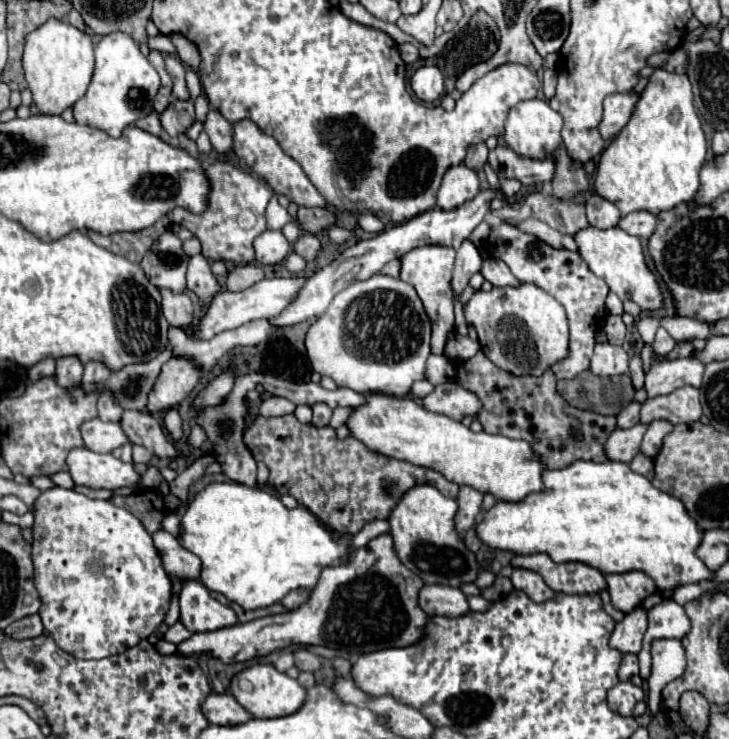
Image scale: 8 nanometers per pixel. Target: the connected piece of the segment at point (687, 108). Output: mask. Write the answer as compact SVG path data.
M654 68L646 88L638 96L628 124L600 156L594 190L606 200L616 200L622 216L636 210L658 214L690 200L698 192L698 174L704 158L706 140L692 104L692 86L688 76Z

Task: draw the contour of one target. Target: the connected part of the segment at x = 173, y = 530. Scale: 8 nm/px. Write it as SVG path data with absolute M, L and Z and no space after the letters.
M166 514L166 516L162 518L162 528L164 528L166 532L178 536L178 532L180 532L180 516L178 516L178 514Z

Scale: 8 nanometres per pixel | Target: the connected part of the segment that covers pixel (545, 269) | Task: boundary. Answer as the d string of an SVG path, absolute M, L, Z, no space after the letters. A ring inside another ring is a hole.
M500 222L498 226L490 228L488 236L488 252L492 258L506 262L510 272L520 282L532 282L546 290L550 296L554 296L566 310L568 326L570 326L570 344L568 344L568 356L552 366L552 372L556 378L572 378L588 368L590 356L596 344L596 330L602 324L606 316L606 296L610 290L606 290L606 282L600 280L596 274L590 272L590 268L584 264L578 252L566 250L566 248L554 248L542 240L538 240L532 234L522 232L516 224Z

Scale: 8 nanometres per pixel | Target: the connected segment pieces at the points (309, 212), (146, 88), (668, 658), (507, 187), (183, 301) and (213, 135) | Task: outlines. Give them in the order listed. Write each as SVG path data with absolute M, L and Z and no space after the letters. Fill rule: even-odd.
M306 206L298 208L298 222L306 232L316 234L318 230L326 228L332 220L334 216L326 208L306 208Z
M112 32L100 38L96 44L96 68L86 94L72 106L74 120L108 132L112 138L120 136L122 130L134 124L140 116L152 112L154 96L160 88L160 76L140 52L138 44L126 32Z
M680 640L652 642L652 672L648 678L648 708L652 716L659 712L662 688L680 678L686 668L686 656Z
M500 178L500 188L502 188L502 194L506 198L510 198L510 196L514 196L522 188L522 184L516 178Z
M160 288L160 296L162 296L162 312L166 316L166 320L172 326L180 326L180 328L190 328L196 320L194 306L188 298L188 294L184 292L172 292L168 288Z
M218 110L208 112L204 120L204 132L210 136L212 148L216 152L232 150L232 124Z

